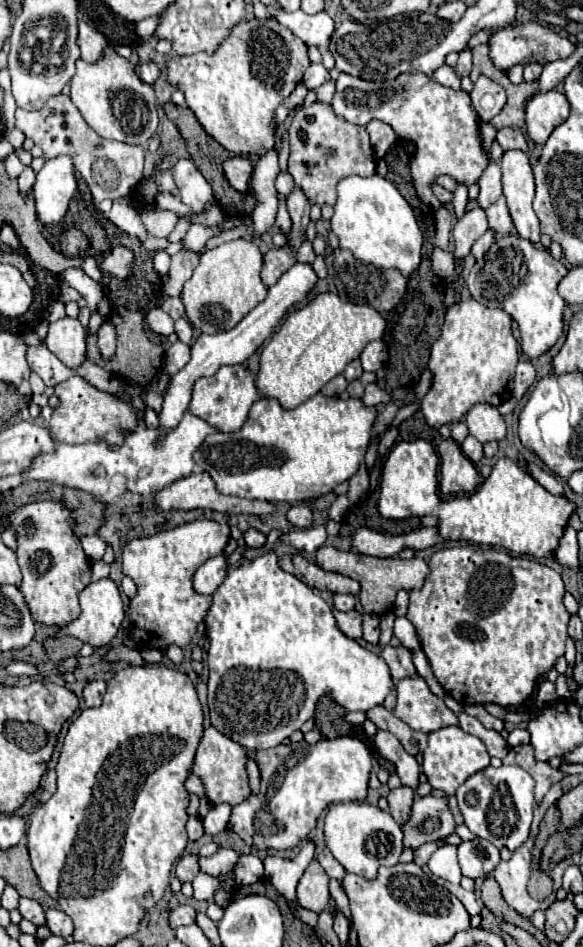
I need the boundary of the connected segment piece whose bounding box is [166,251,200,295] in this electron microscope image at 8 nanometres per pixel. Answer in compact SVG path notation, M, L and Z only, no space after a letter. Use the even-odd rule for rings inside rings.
M180 251L172 255L172 265L170 265L170 281L166 283L166 293L178 295L182 291L184 281L192 275L194 267L198 265L198 255L190 251Z

